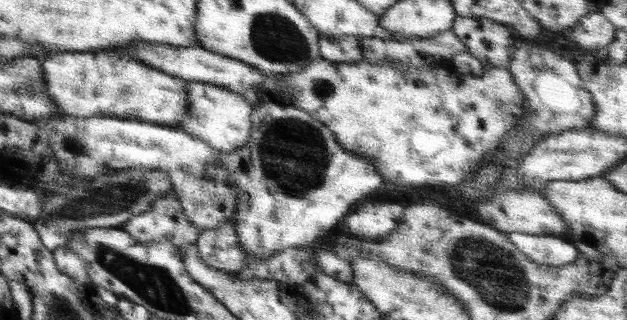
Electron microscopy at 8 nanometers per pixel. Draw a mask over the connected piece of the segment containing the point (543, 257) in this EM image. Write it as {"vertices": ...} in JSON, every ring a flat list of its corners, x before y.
{"vertices":[[523,232,507,233,507,235,519,252,524,252,537,264,559,268,560,265,574,263,574,260,582,254,574,245,574,241,565,240,562,236]]}

